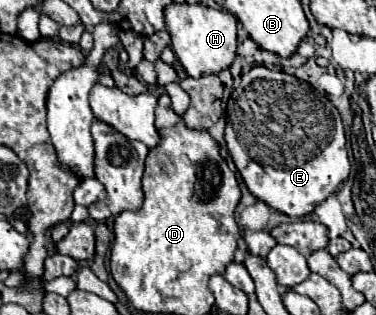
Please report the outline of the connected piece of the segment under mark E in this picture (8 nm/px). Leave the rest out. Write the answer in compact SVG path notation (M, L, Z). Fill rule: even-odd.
M255 65L243 77L259 77L259 95L247 95L245 83L241 83L247 105L237 105L229 99L227 149L247 189L259 201L289 217L305 217L349 177L351 163L341 115L327 95L283 71Z

